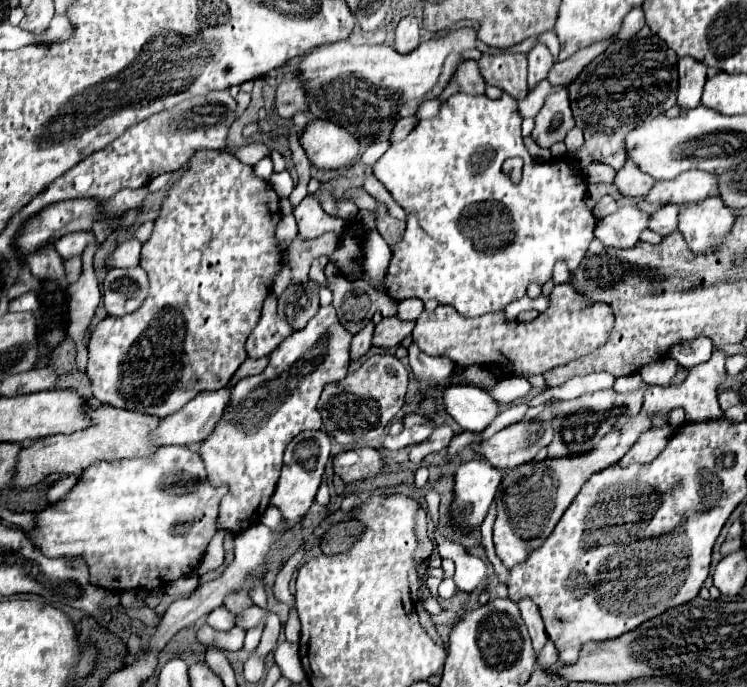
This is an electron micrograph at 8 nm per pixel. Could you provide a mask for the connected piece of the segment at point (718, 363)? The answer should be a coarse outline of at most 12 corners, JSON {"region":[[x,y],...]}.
{"region":[[713,350],[679,386],[643,390],[651,428],[669,426],[673,408],[686,422],[721,418],[717,386],[729,356]]}

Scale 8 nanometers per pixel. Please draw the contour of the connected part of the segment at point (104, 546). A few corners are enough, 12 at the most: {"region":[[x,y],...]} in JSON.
{"region":[[199,452],[89,466],[31,542],[105,590],[197,570],[227,486]]}

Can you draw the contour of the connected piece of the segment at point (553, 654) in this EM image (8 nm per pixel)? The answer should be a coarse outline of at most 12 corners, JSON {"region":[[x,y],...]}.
{"region":[[547,642],[537,656],[543,666],[557,662],[557,650],[553,642]]}

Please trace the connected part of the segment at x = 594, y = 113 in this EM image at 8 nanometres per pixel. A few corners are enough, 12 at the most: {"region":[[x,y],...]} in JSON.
{"region":[[645,26],[567,86],[579,168],[675,106],[677,54]]}

